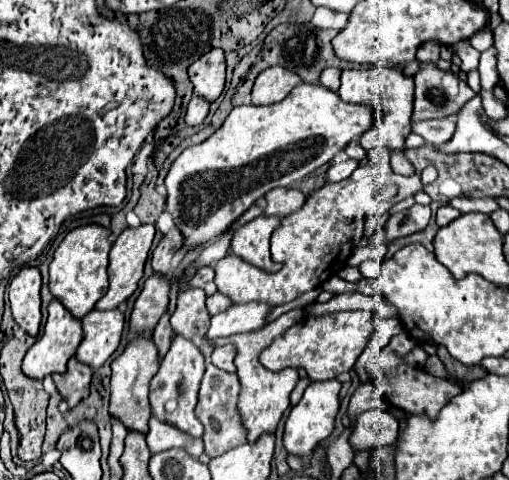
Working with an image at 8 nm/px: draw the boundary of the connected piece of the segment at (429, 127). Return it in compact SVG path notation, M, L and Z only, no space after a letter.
M455 117L415 121L411 127L413 127L413 133L417 133L417 135L421 135L425 139L425 143L441 145L443 141L451 139L451 133L455 131Z

